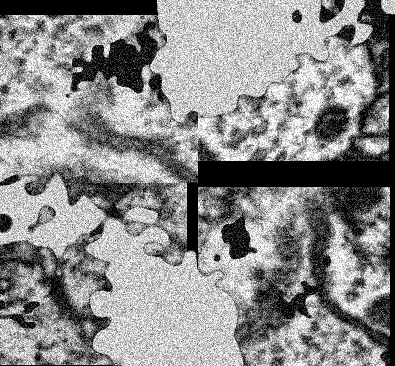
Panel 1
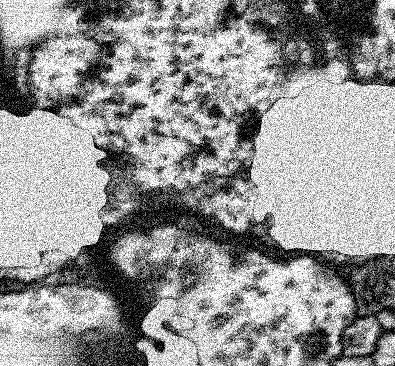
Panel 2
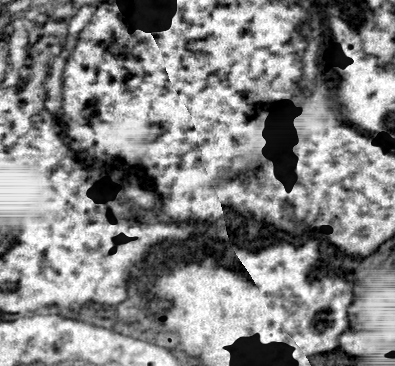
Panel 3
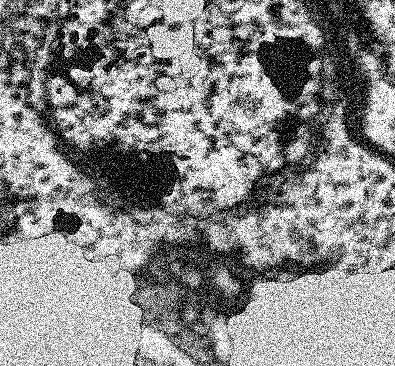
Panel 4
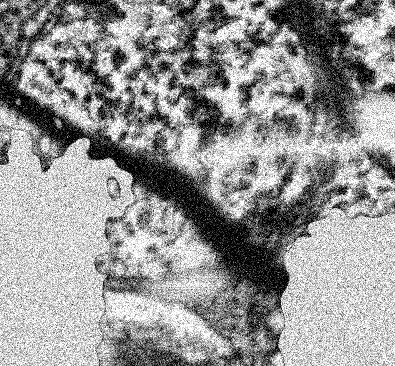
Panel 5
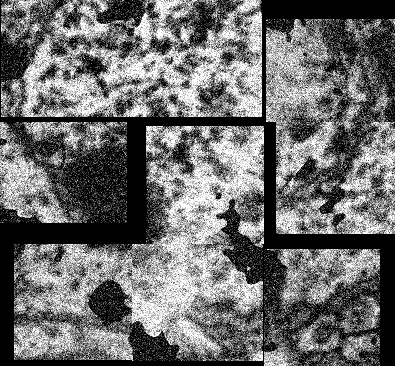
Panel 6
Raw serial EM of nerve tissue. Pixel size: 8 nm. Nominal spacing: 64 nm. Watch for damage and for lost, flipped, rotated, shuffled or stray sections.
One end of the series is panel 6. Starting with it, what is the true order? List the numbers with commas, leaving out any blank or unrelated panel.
6, 5, 4, 3, 2, 1

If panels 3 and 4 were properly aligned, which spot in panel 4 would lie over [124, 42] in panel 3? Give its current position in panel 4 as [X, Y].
[117, 24]

